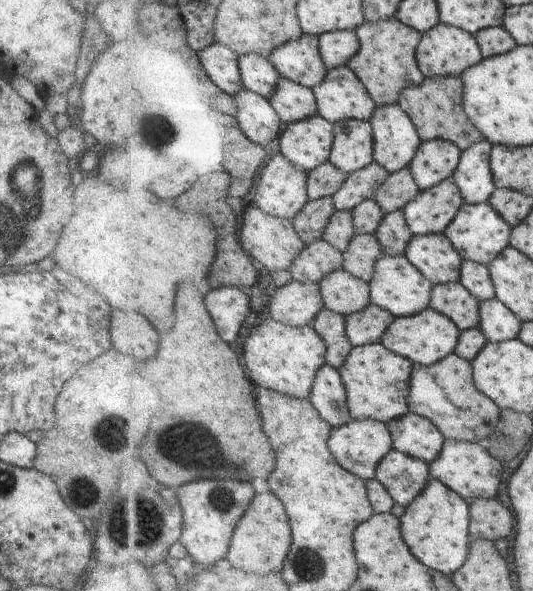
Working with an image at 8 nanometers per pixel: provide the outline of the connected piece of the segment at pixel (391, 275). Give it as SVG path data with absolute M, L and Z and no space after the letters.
M385 255L376 268L372 286L372 303L387 309L397 318L420 315L431 307L435 285L416 267L407 255Z

